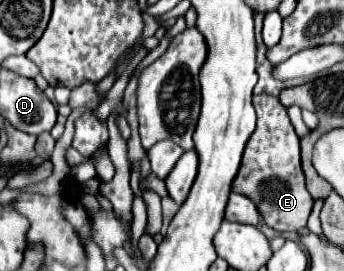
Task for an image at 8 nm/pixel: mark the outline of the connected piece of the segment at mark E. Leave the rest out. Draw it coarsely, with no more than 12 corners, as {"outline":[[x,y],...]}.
{"outline":[[253,96],[257,128],[231,190],[269,228],[305,228],[299,136],[279,98]]}

